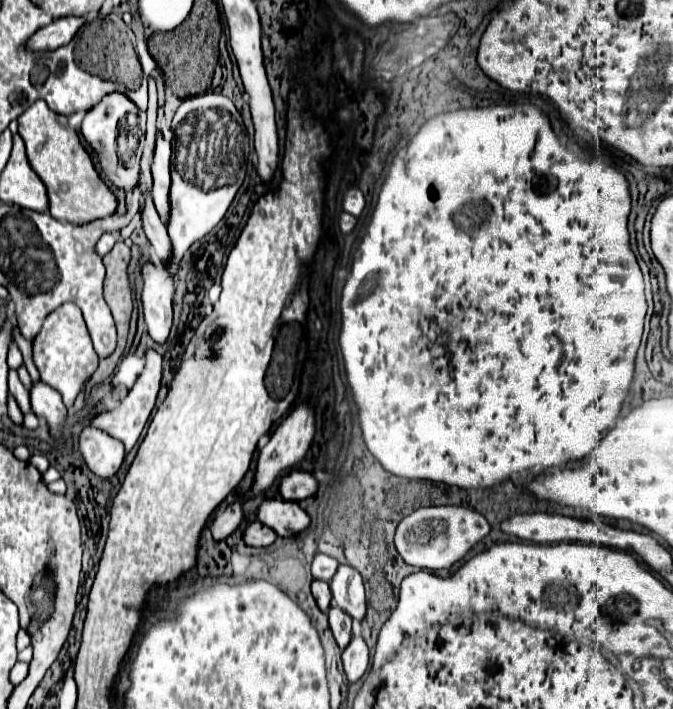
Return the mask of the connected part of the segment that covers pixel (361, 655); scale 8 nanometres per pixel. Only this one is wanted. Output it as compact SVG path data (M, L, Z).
M356 633L352 637L350 645L342 651L342 661L344 661L344 671L350 683L356 683L366 675L366 671L370 669L370 653L362 635Z

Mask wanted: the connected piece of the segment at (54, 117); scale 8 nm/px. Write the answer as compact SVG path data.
M36 101L18 117L18 131L26 143L26 155L32 169L48 189L50 215L54 219L86 225L116 213L118 199L114 191L102 181L92 163L92 155L84 149L78 133L68 125L66 115L58 115L50 111L44 101Z

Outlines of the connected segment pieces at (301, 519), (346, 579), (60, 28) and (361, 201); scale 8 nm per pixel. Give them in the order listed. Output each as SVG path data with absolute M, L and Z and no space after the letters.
M270 499L258 509L258 521L274 529L280 537L294 537L310 527L310 515L292 501Z
M340 565L332 583L332 605L340 607L354 621L364 621L366 617L366 593L362 577L356 569Z
M60 17L54 19L50 25L42 27L38 33L30 37L30 49L32 51L54 51L62 45L68 45L76 31L84 25L84 17Z
M352 187L350 191L346 191L342 207L344 207L344 211L346 211L346 213L350 213L350 215L354 215L354 217L358 217L358 215L364 211L364 207L366 207L366 199L364 199L362 191L360 191L360 189L356 189L356 187Z

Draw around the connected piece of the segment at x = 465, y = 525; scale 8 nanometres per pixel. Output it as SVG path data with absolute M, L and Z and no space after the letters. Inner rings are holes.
M456 505L424 507L424 509L416 509L414 513L410 513L400 521L394 543L406 563L430 571L450 571L488 533L490 533L490 525L486 517L472 509L456 507Z

